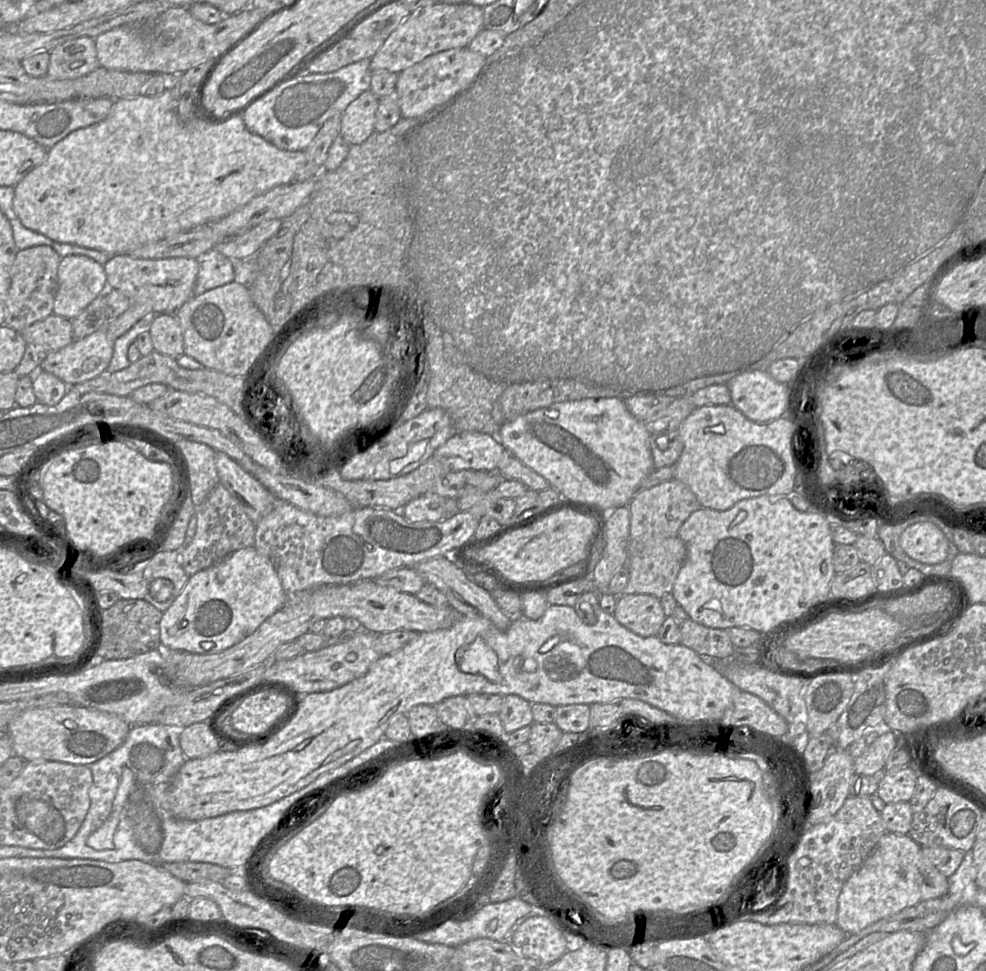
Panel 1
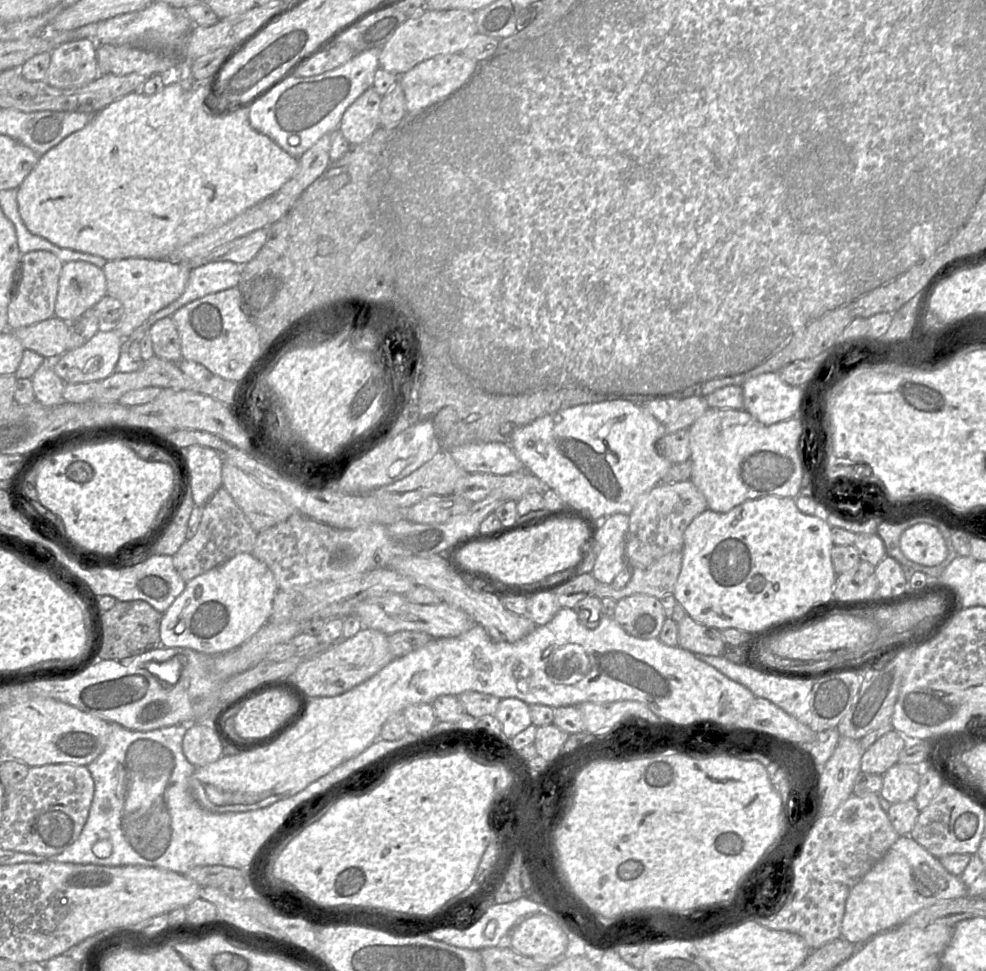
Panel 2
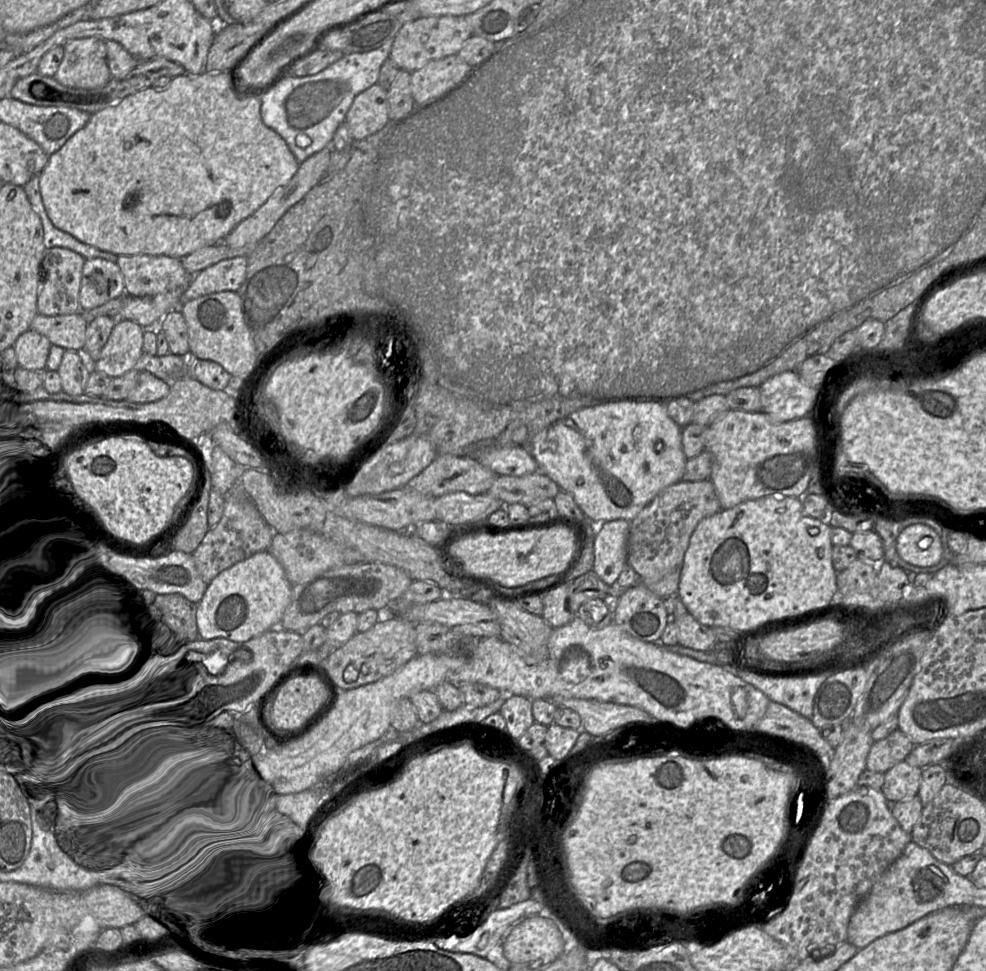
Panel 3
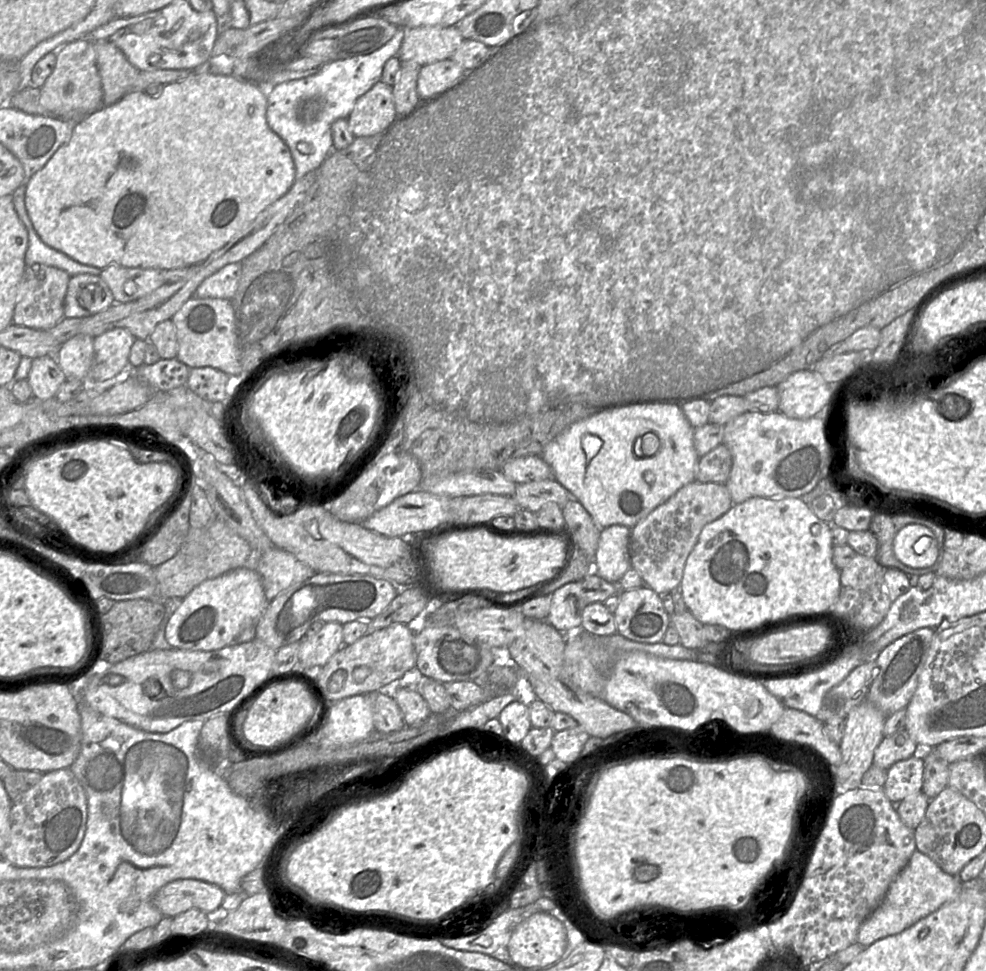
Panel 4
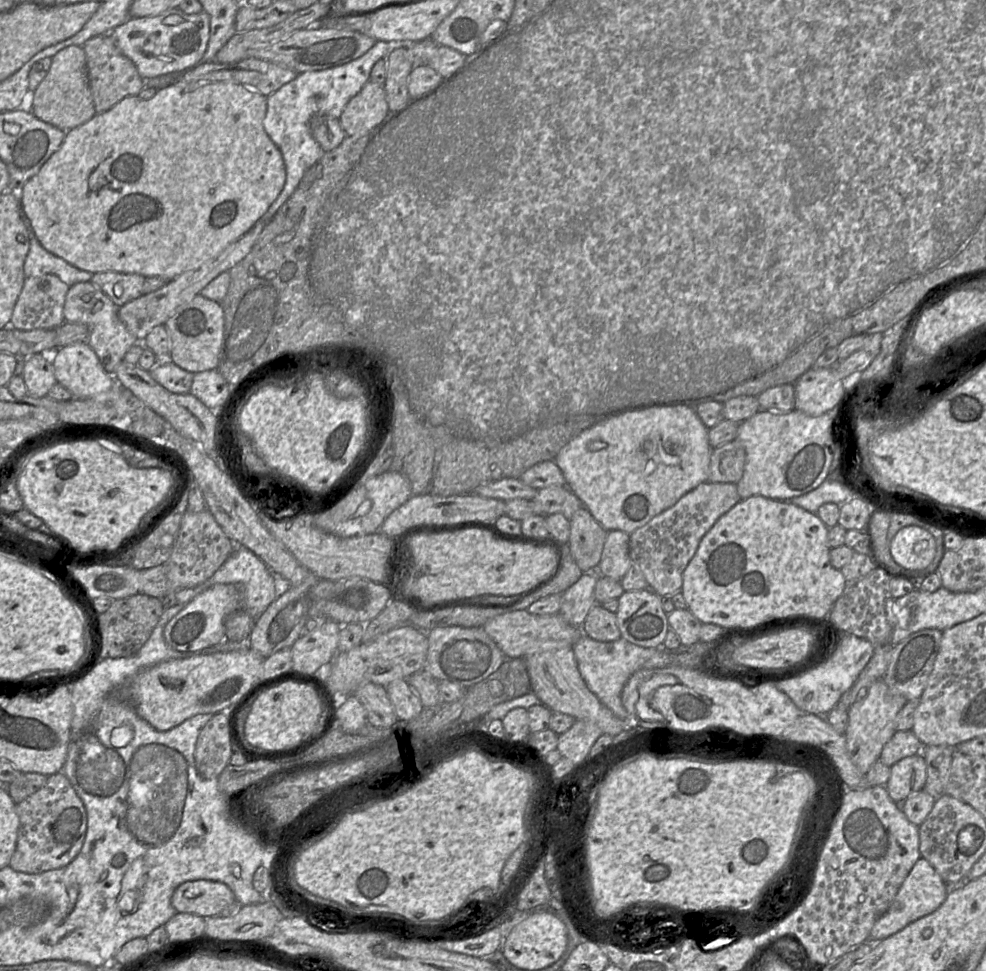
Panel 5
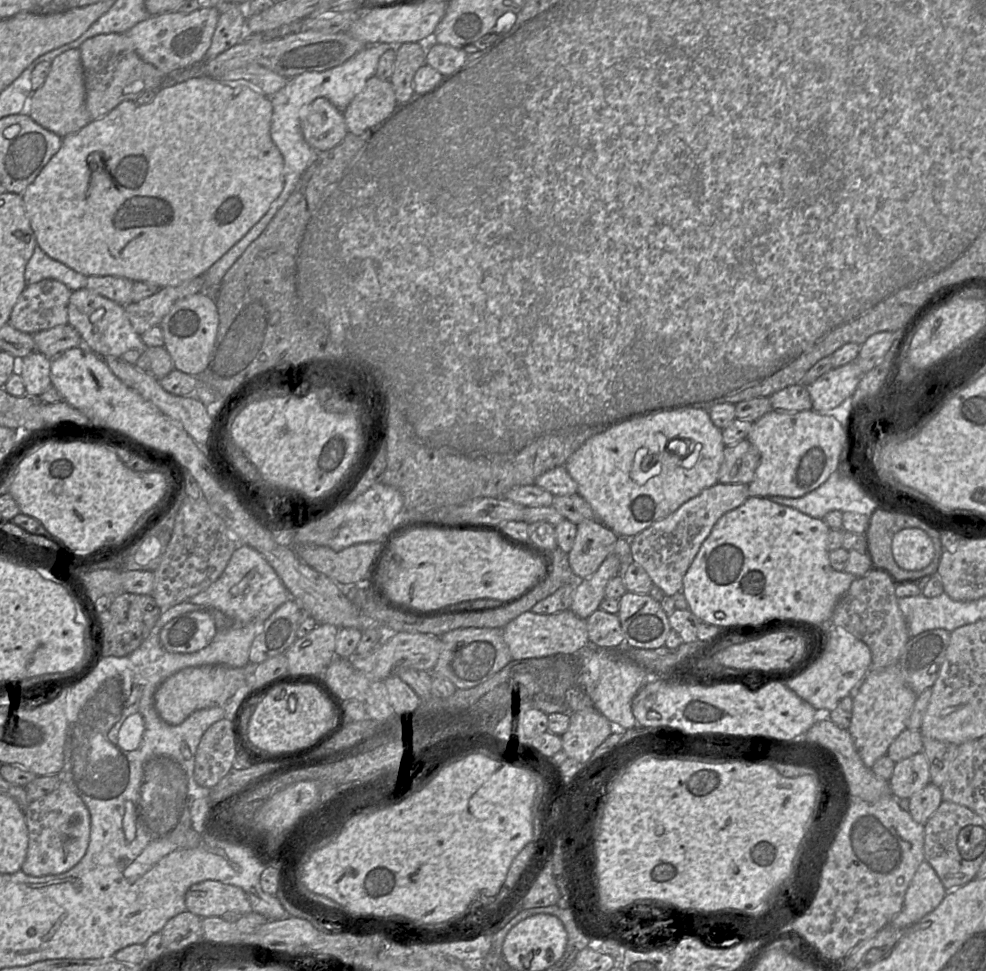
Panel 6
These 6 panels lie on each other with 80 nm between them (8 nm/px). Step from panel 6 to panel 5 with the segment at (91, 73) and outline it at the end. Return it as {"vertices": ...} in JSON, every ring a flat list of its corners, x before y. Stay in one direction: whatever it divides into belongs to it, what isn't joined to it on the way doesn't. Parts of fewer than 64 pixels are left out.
{"vertices":[[110,34,94,36,82,47,86,54,89,85,97,113,109,110,127,96,138,95,146,86,146,80,141,77,135,64,119,49]]}

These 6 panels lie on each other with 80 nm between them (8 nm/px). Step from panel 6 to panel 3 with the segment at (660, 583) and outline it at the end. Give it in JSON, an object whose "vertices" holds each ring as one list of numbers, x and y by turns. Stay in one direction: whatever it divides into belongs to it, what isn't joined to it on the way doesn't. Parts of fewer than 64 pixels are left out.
{"vertices":[[681,480,666,487,630,522,627,565,634,569,644,585,651,585,675,570,680,570,681,574,684,554,696,526,703,518,720,510,720,502,710,480]]}

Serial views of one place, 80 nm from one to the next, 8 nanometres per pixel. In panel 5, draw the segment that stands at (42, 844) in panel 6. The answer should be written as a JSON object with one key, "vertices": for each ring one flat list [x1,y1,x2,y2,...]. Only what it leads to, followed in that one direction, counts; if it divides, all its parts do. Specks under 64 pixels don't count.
{"vertices":[[63,773,48,776,45,785,17,804,19,829,9,866,36,874,68,865,80,852,87,830,86,808]]}

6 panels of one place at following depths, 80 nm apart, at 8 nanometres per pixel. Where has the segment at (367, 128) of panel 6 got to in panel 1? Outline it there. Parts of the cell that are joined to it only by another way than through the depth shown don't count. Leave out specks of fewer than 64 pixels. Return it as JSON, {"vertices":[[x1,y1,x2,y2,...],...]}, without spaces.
{"vertices":[[367,90,352,101,341,115,339,134,349,145,359,145,374,131,379,99]]}

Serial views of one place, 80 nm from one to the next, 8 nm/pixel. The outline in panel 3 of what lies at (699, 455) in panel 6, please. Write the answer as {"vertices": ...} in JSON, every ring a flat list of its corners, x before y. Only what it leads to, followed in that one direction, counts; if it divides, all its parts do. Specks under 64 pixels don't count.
{"vertices":[[617,400,582,408,539,433,526,448,535,459,538,471,553,480,559,486,560,491,569,493,591,522,599,520,607,522,617,519,632,521,658,493,682,480,687,461,682,448,682,428,668,415,665,403,662,401]]}

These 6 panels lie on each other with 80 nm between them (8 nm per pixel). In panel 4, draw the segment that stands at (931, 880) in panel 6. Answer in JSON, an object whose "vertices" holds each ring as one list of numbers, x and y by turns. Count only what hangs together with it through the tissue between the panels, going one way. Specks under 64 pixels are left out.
{"vertices":[[916,849,908,864,891,883,881,904,862,922,856,942,868,947,877,940,904,931,957,898,961,888,962,882,958,876,946,873,930,857]]}

